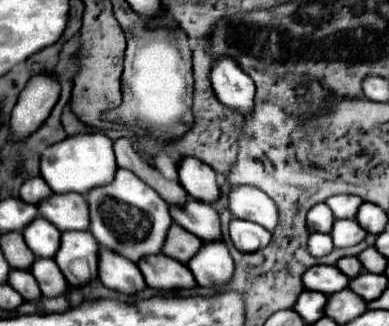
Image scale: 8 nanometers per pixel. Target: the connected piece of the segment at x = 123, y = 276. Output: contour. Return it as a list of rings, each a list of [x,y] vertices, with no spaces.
[[[108,250],[100,252],[100,282],[122,294],[136,294],[146,288],[138,266],[126,258],[120,258],[118,254],[108,254]]]

